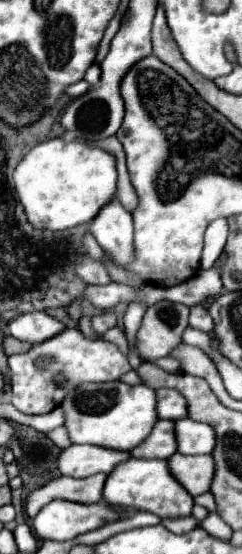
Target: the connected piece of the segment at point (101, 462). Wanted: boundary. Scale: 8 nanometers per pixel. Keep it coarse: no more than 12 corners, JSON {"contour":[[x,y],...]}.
{"contour":[[70,445],[58,471],[70,477],[110,473],[130,453],[96,445]]}

